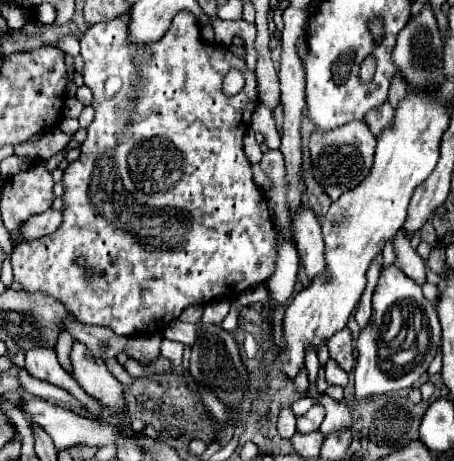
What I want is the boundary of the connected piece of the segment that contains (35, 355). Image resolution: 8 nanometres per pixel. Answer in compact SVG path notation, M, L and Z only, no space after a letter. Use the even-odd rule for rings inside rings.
M32 348L26 352L26 372L38 380L44 380L44 382L50 382L50 384L56 384L64 390L68 390L74 398L78 398L90 412L90 416L98 416L98 418L104 418L102 416L102 408L96 400L92 400L80 386L78 382L58 364L58 358L56 358L56 352L54 350L44 350L44 348Z

